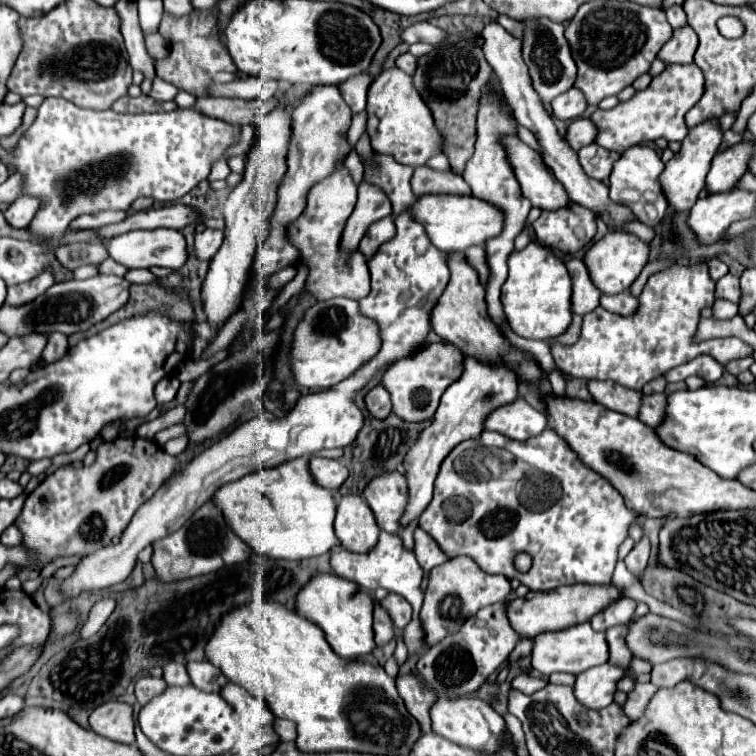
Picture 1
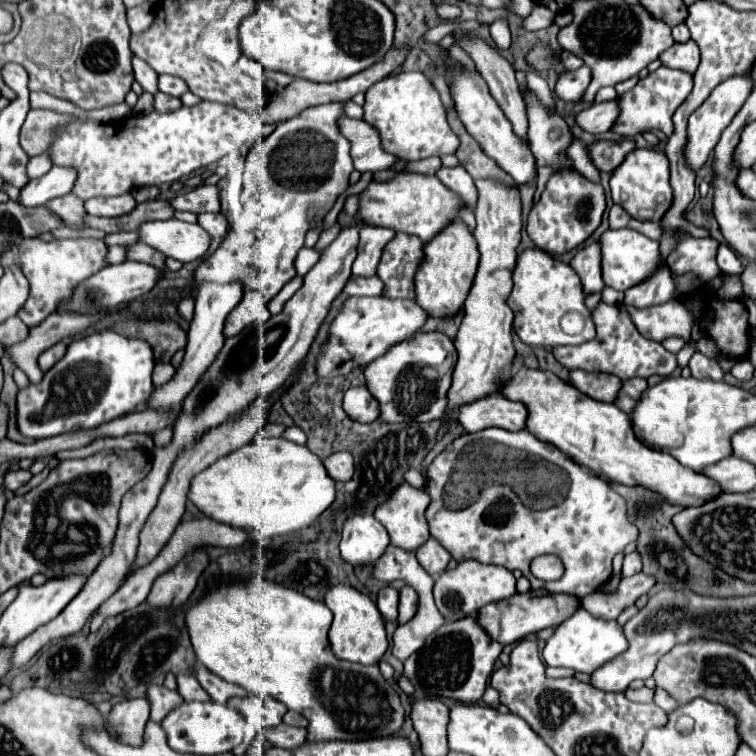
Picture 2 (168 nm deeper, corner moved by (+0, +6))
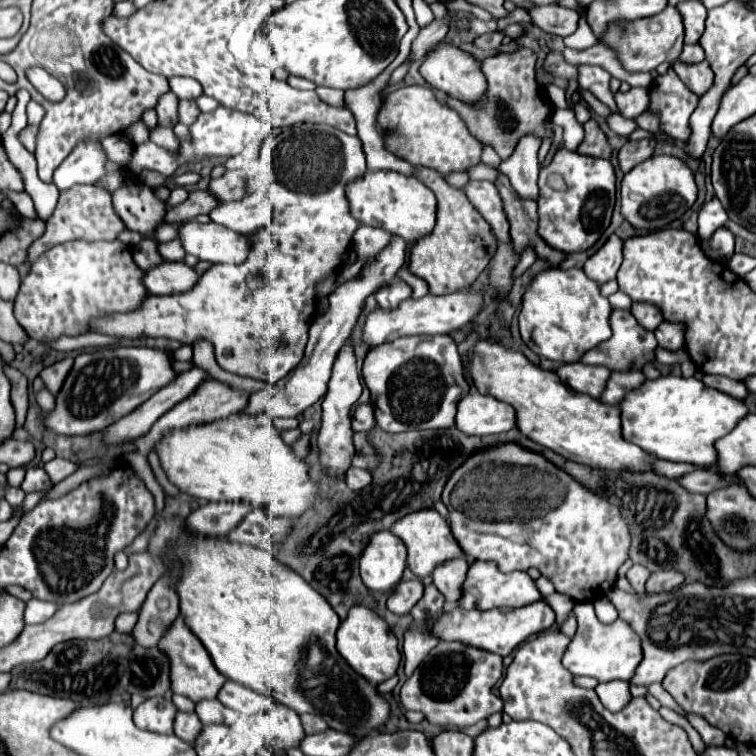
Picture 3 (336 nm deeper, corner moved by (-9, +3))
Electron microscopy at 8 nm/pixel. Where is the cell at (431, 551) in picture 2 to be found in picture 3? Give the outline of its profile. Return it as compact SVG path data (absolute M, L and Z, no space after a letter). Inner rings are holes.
M458 557L458 559L442 563L432 573L434 585L438 587L438 591L446 597L450 605L456 605L458 597L462 597L462 581L466 579L466 571L468 571L466 559Z

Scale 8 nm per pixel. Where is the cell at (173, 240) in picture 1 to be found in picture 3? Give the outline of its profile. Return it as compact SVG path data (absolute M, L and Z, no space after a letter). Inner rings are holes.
M190 221L180 227L180 239L184 243L186 253L196 255L208 263L242 263L250 251L250 237L232 233L232 229L224 229L224 225L208 223L202 225L198 221Z

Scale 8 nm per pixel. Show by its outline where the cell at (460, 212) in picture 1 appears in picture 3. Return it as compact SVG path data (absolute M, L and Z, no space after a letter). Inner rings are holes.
M366 171L366 177L358 177L346 185L346 199L350 215L370 227L382 227L392 235L406 239L412 245L416 239L428 235L436 225L436 197L416 177L406 177L396 171Z

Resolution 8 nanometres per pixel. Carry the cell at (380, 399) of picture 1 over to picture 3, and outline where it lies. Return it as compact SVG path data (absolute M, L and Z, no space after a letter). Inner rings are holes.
M366 403L366 405L358 405L354 415L352 415L352 431L368 431L372 429L376 423L374 423L374 411L372 411L372 405Z

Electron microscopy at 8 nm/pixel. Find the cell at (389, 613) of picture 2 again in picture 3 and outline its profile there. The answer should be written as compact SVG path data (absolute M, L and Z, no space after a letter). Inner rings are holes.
M420 579L402 581L402 585L398 585L390 593L390 597L388 597L388 609L394 611L394 613L398 613L398 615L406 615L420 601L422 595L424 595L424 583Z

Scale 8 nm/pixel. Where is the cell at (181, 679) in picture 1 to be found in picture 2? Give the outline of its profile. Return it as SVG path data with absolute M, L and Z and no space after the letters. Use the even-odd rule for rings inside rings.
M177 674L177 690L185 700L209 700L209 694L191 674Z

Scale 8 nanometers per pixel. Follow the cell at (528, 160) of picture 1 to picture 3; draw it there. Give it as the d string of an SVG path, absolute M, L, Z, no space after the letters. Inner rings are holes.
M438 43L426 53L426 59L420 65L420 75L424 81L444 93L448 93L454 99L460 99L464 103L476 103L482 101L482 95L486 95L486 79L482 77L480 71L480 61L476 61L468 51L462 51L460 47L454 45L444 45Z

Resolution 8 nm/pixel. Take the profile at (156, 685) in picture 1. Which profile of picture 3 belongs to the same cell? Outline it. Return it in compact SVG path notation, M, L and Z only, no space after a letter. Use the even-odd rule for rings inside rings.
M178 713L174 723L174 733L182 737L184 741L194 743L194 737L198 737L198 731L202 731L202 723L198 721L196 713Z

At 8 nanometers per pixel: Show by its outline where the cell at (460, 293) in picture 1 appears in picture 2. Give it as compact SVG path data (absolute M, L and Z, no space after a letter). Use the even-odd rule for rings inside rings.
M457 220L425 244L425 262L415 276L417 304L427 310L431 318L453 318L463 310L465 298L473 286L479 266L479 250L469 228Z

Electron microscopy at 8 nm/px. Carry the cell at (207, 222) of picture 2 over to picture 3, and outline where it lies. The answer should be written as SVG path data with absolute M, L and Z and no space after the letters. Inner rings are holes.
M246 195L242 201L230 201L230 205L218 205L210 219L214 223L226 225L236 233L250 235L266 227L272 219L272 205L258 195Z

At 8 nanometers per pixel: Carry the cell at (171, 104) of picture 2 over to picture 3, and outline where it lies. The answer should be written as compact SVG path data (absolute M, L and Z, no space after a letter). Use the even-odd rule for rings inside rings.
M180 101L180 107L178 107L178 113L180 113L180 123L184 125L192 125L198 115L200 115L200 109L196 105L196 101Z

